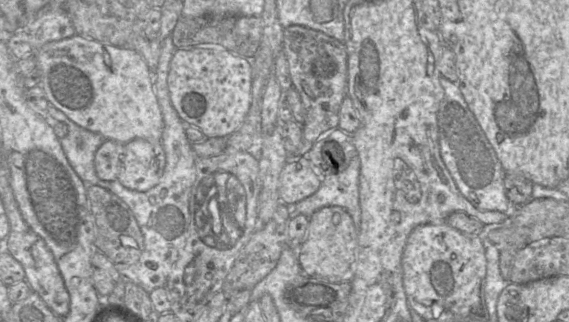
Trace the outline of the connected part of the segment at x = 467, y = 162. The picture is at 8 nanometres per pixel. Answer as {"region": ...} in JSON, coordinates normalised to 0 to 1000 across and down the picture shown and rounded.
{"region":[[[773,236],[780,301],[768,348],[775,488],[807,596],[838,649],[888,658],[900,634],[886,587],[888,528],[822,332],[805,264]]]}

